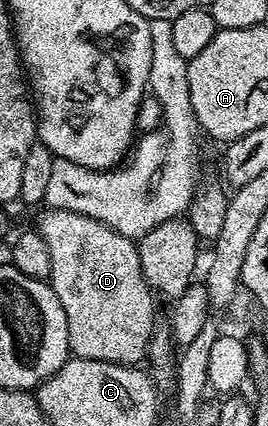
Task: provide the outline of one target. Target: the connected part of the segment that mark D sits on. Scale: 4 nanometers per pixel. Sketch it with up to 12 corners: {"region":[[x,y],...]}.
{"region":[[50,207],[37,232],[72,354],[138,366],[157,328],[138,244]]}

